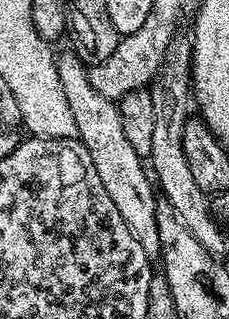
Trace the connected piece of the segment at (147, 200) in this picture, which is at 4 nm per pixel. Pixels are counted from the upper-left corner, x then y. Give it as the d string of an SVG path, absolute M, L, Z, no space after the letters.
M68 50L61 56L59 53L55 57L55 62L62 90L66 94L66 102L70 102L70 110L74 113L78 139L86 146L94 162L94 170L98 170L98 178L102 178L102 186L106 186L106 194L110 194L114 206L118 206L118 214L122 214L122 222L130 226L130 234L138 238L138 246L144 248L149 258L159 257L160 235L156 221L158 192L146 171L145 161L134 150L134 146L130 146L126 133L122 131L119 107L113 101L107 100L92 85L89 69L80 61L75 51Z

